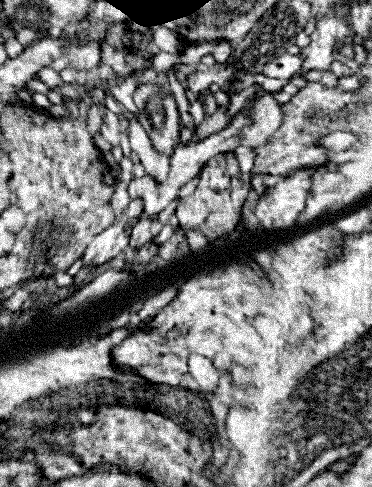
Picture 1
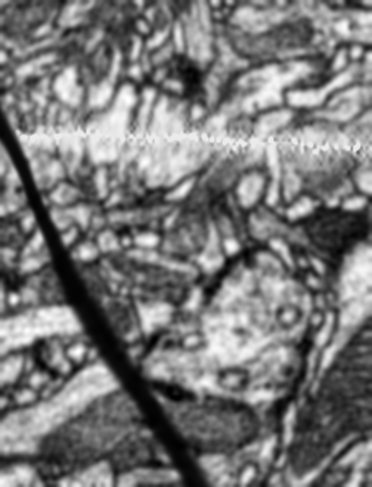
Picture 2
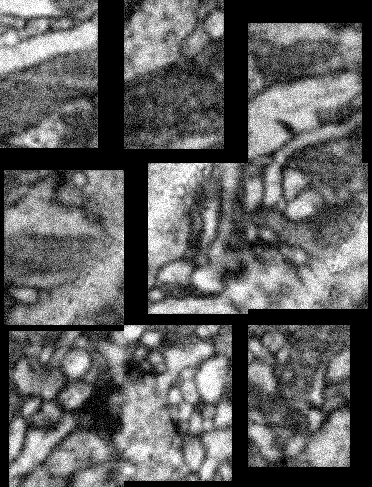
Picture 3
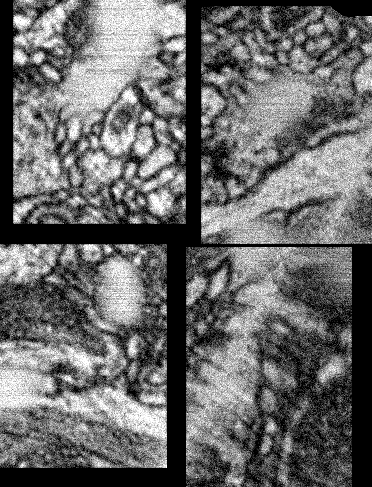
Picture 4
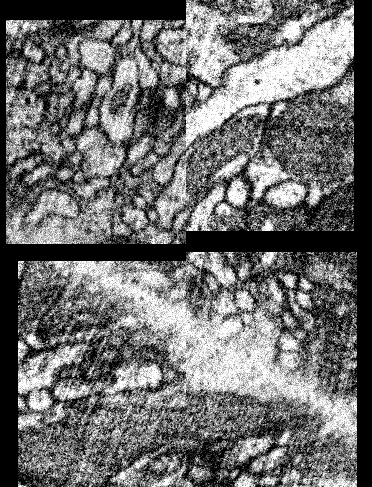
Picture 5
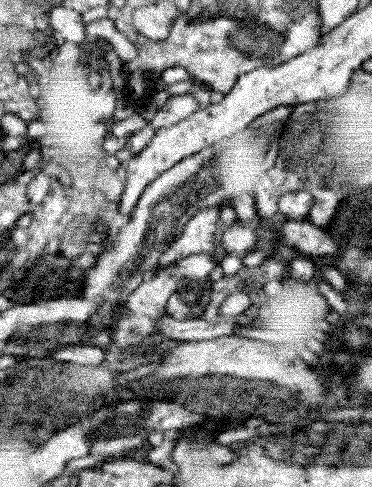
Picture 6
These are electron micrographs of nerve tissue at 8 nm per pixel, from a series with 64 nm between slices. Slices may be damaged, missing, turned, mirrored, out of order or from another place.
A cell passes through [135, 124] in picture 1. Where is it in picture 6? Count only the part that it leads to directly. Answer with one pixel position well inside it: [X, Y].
[69, 23]

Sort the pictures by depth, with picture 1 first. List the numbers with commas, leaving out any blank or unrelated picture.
1, 2, 3, 4, 5, 6

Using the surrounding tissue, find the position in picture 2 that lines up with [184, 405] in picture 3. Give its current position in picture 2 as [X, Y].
[35, 112]

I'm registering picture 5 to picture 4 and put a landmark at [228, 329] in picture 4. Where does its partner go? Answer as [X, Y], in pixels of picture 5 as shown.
[264, 258]

